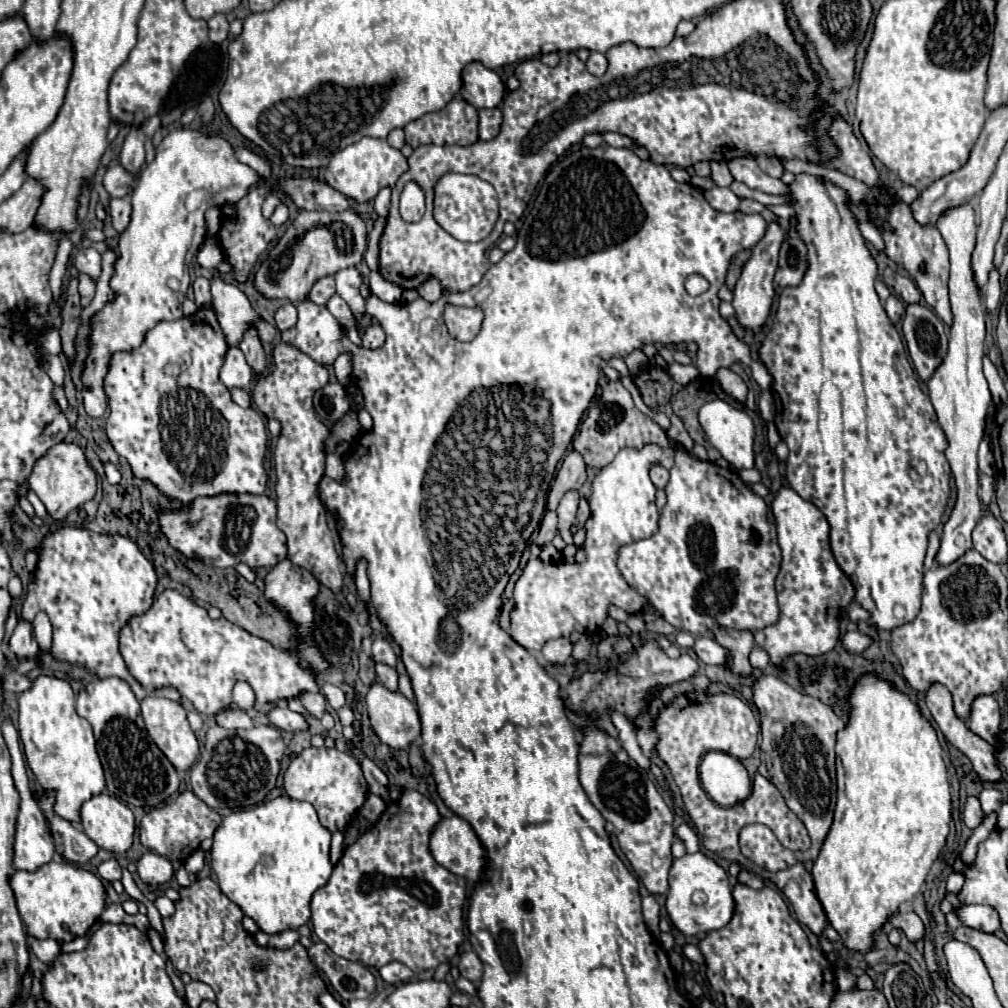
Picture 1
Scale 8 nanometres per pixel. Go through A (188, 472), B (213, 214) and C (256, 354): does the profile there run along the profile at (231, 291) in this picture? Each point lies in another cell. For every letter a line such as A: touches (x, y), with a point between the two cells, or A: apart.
A: touches (219, 325)
B: apart
C: touches (256, 333)

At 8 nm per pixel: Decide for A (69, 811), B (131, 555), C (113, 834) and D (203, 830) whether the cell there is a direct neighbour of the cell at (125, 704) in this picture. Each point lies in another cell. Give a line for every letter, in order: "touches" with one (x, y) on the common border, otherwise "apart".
A: touches (94, 739)
B: touches (125, 682)
C: touches (117, 797)
D: touches (165, 801)

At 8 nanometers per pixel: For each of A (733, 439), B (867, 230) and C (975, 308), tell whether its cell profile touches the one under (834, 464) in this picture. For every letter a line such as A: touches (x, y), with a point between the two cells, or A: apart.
A: apart
B: touches (861, 232)
C: touches (942, 431)

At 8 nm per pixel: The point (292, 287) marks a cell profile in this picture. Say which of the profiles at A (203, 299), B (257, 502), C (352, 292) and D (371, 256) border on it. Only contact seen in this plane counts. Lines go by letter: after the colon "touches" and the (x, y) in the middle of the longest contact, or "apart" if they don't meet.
A: apart
B: apart
C: touches (344, 268)
D: touches (366, 246)

